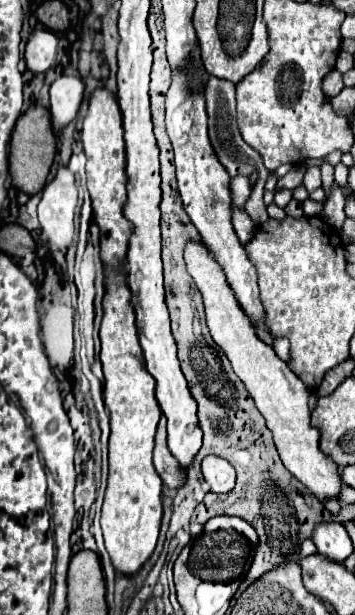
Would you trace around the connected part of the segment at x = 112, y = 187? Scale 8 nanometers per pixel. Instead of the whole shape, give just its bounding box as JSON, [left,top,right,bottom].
[82,90,162,576]

